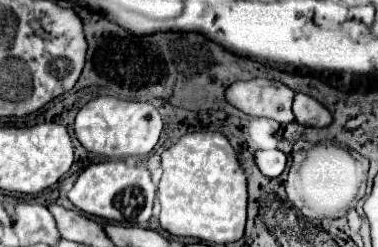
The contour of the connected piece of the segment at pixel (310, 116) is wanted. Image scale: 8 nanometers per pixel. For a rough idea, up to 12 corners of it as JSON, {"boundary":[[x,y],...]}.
{"boundary":[[295,94],[299,124],[325,128],[333,114],[307,94]]}

